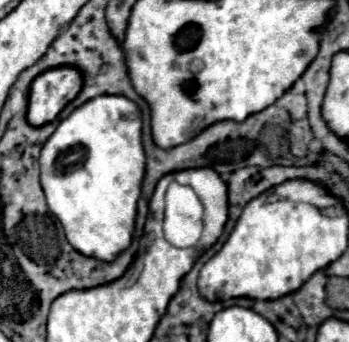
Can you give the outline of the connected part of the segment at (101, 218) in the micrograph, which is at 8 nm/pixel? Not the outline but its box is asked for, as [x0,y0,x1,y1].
[40,95,144,261]

